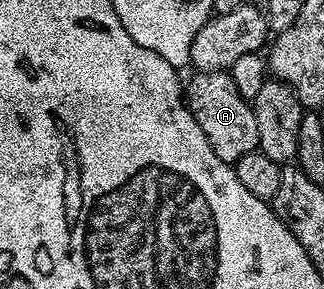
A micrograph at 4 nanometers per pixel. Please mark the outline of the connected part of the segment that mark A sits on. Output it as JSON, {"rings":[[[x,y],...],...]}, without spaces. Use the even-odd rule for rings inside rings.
{"rings":[[[229,70],[225,71],[198,71],[187,82],[184,87],[184,98],[186,108],[196,117],[196,125],[204,129],[204,137],[208,137],[208,145],[212,145],[212,153],[220,157],[220,161],[233,165],[244,157],[244,153],[252,153],[258,150],[258,139],[254,136],[256,130],[256,113],[254,112],[251,100],[240,97],[236,89],[236,81],[232,81]]]}

